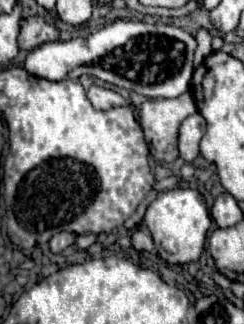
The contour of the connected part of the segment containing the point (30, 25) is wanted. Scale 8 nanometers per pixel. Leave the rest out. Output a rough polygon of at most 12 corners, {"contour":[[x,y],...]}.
{"contour":[[42,16],[20,22],[18,46],[26,52],[60,40]]}

